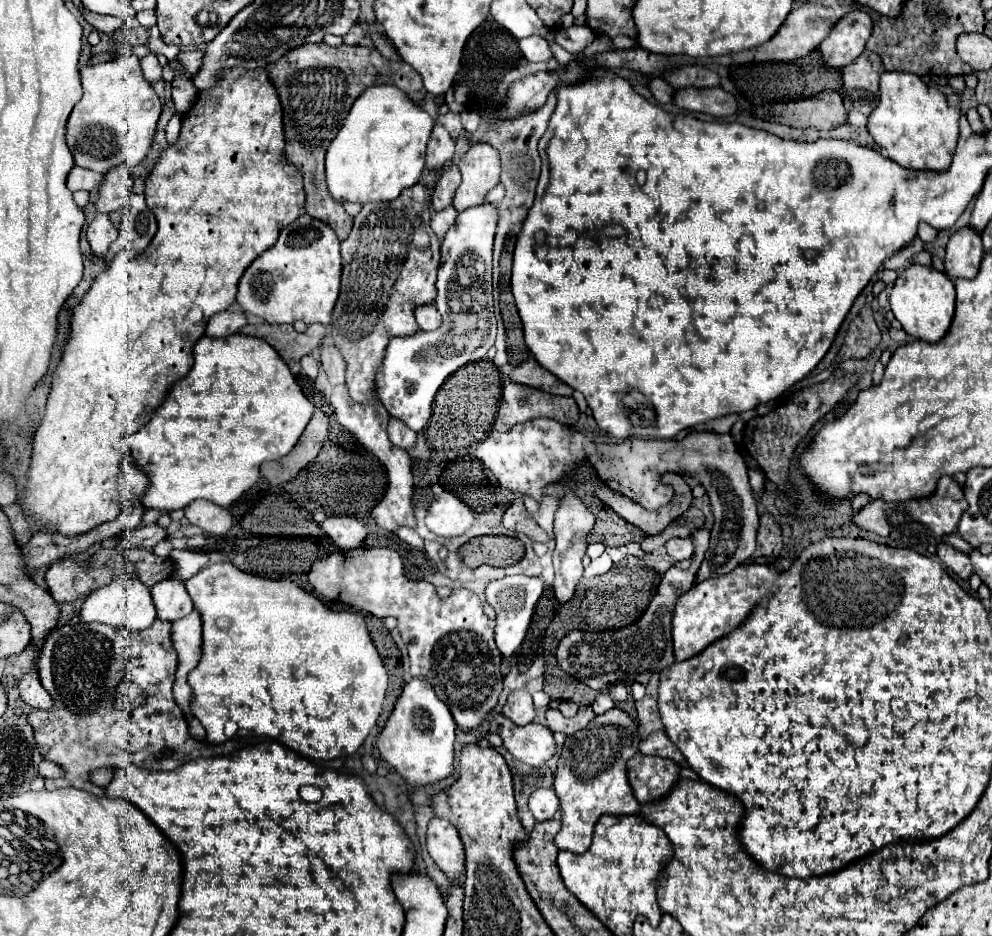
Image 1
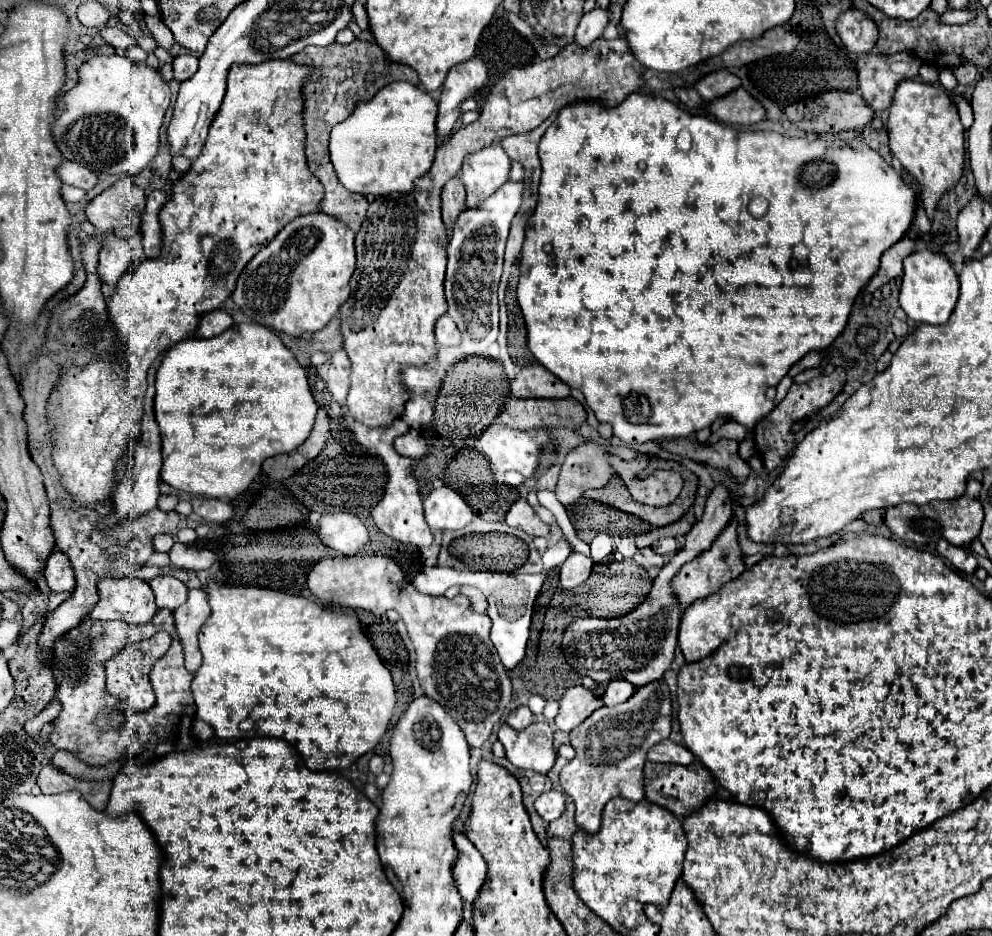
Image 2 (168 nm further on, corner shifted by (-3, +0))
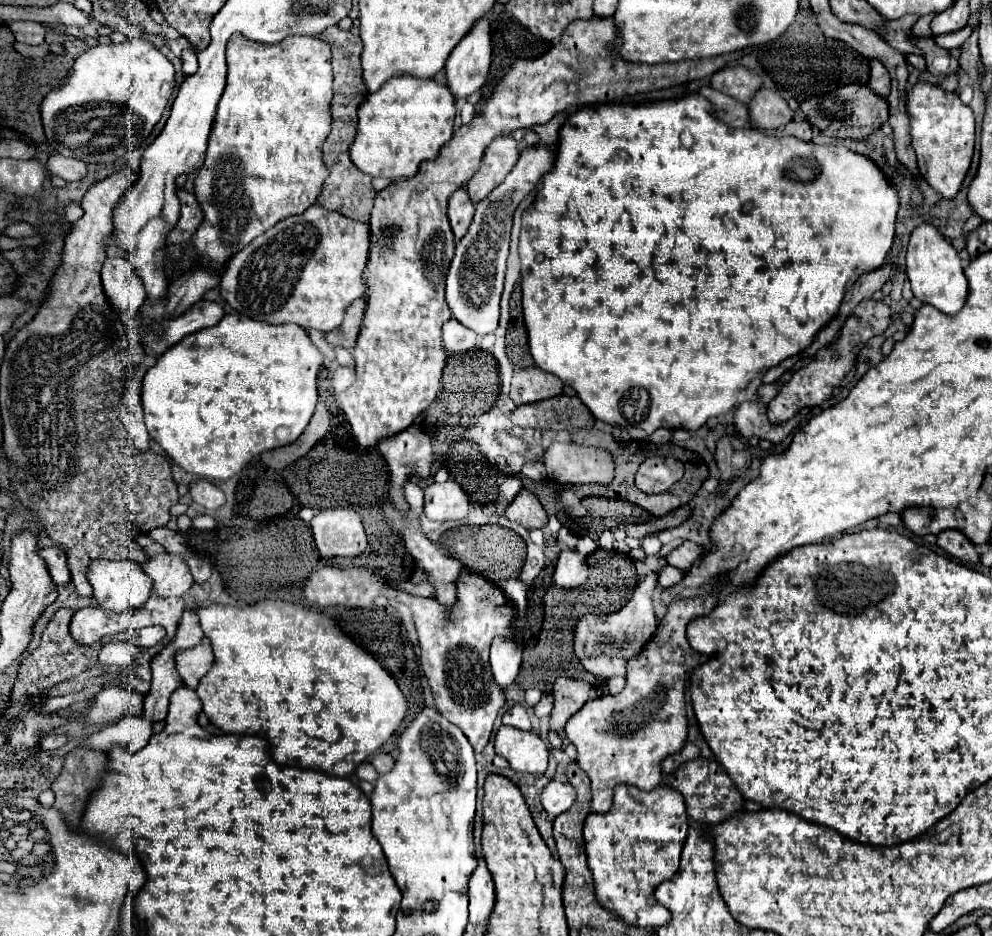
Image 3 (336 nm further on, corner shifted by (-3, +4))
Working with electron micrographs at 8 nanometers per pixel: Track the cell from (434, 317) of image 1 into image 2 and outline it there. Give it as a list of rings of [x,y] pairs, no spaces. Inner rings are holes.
[[[443,314],[441,318],[437,318],[437,324],[435,324],[435,340],[439,344],[445,344],[445,346],[459,344],[459,330],[455,328],[455,322],[447,314]]]

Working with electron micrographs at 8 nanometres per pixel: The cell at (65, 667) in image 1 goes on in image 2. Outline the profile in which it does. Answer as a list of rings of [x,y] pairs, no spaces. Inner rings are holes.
[[[159,610],[155,618],[143,626],[87,618],[77,628],[61,636],[55,642],[53,652],[53,678],[57,684],[55,698],[63,704],[61,716],[53,720],[53,732],[49,734],[49,742],[57,750],[67,750],[81,762],[93,766],[107,766],[123,758],[133,764],[147,766],[171,752],[187,752],[197,746],[197,740],[191,736],[191,726],[195,720],[195,702],[191,696],[193,674],[189,674],[183,666],[183,650],[171,612]],[[157,632],[167,632],[173,642],[163,656],[163,666],[153,666],[151,670],[151,686],[157,696],[155,708],[147,714],[127,714],[123,724],[103,728],[101,720],[107,712],[121,710],[118,700],[106,690],[105,662],[117,656],[129,642],[147,640]],[[87,646],[91,650],[87,650]]]

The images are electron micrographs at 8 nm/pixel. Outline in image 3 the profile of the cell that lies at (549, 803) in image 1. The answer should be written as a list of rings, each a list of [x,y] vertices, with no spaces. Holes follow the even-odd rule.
[[[551,780],[541,794],[541,802],[543,802],[543,808],[547,810],[547,814],[551,818],[557,818],[565,810],[569,810],[571,804],[575,802],[575,788],[571,788],[569,782]]]

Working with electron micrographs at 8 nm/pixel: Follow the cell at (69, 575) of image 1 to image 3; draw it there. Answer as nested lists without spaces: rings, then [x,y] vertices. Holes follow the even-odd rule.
[[[59,546],[41,548],[41,550],[39,550],[39,556],[47,562],[47,570],[49,570],[51,580],[53,580],[55,584],[65,584],[65,582],[71,580],[65,552],[63,552]]]

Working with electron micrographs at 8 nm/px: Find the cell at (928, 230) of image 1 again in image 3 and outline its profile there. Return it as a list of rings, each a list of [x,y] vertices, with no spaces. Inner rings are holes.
[[[917,82],[907,94],[911,114],[911,138],[917,166],[927,184],[947,200],[955,200],[971,166],[975,148],[975,116],[955,92],[945,92],[931,82]]]

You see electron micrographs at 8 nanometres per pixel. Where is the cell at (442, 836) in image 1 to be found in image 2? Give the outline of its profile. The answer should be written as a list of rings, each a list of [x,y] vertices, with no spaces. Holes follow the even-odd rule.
[[[453,832],[453,844],[457,850],[457,858],[455,858],[455,866],[451,866],[451,874],[453,874],[453,882],[459,890],[459,894],[473,902],[475,896],[479,894],[479,888],[485,880],[487,874],[487,864],[483,860],[483,856],[479,854],[479,850],[467,840],[465,834],[461,832]]]

